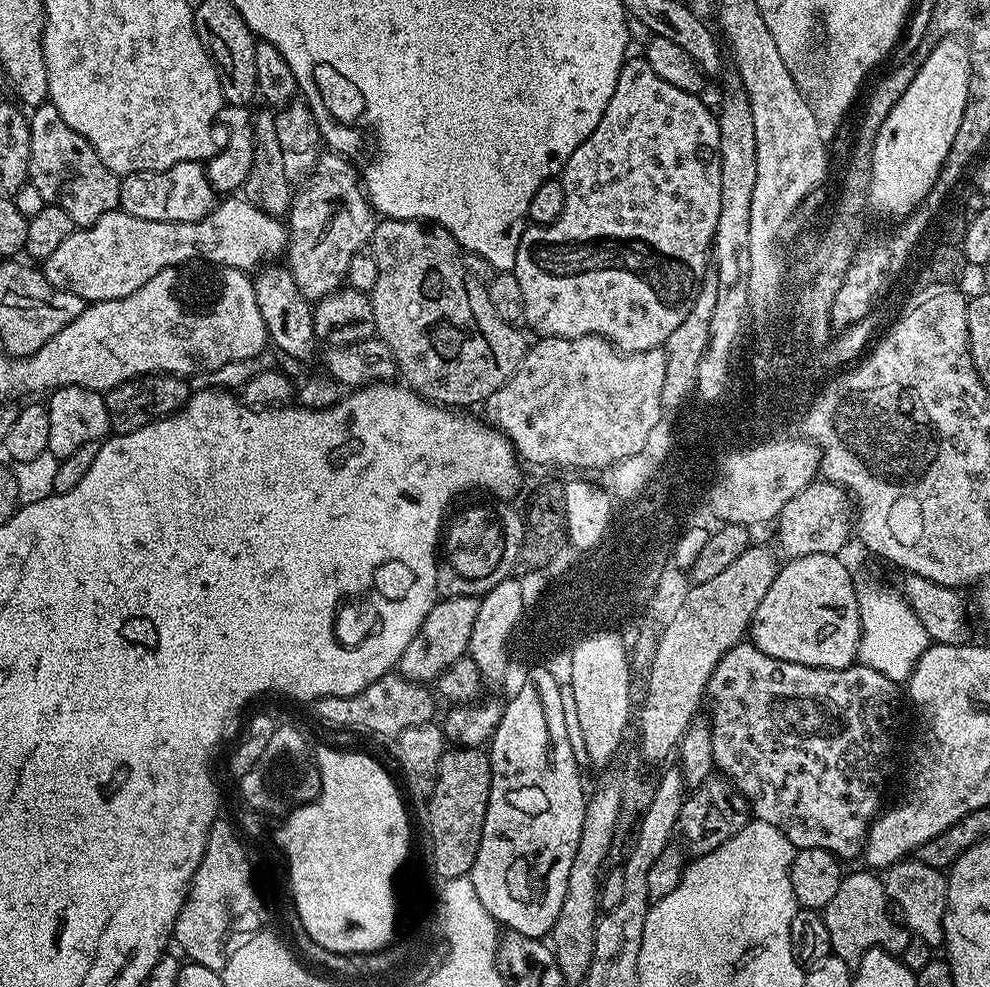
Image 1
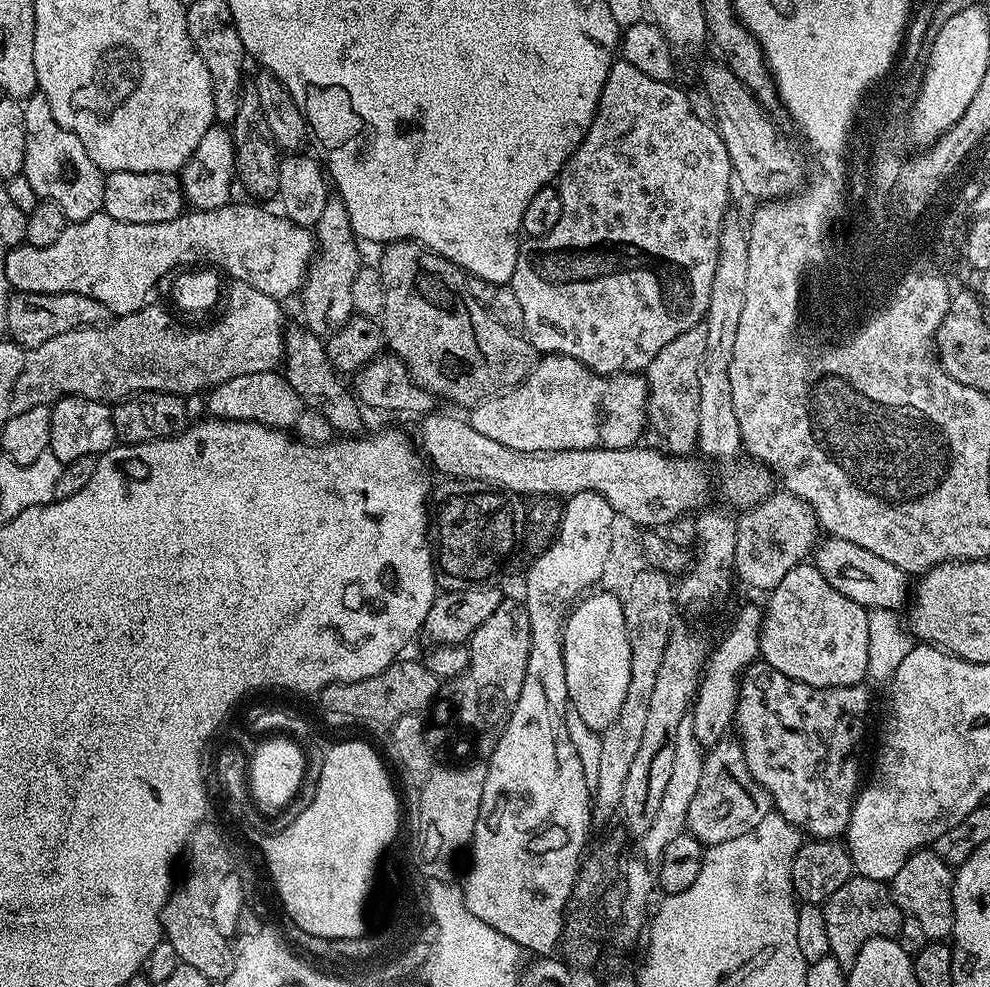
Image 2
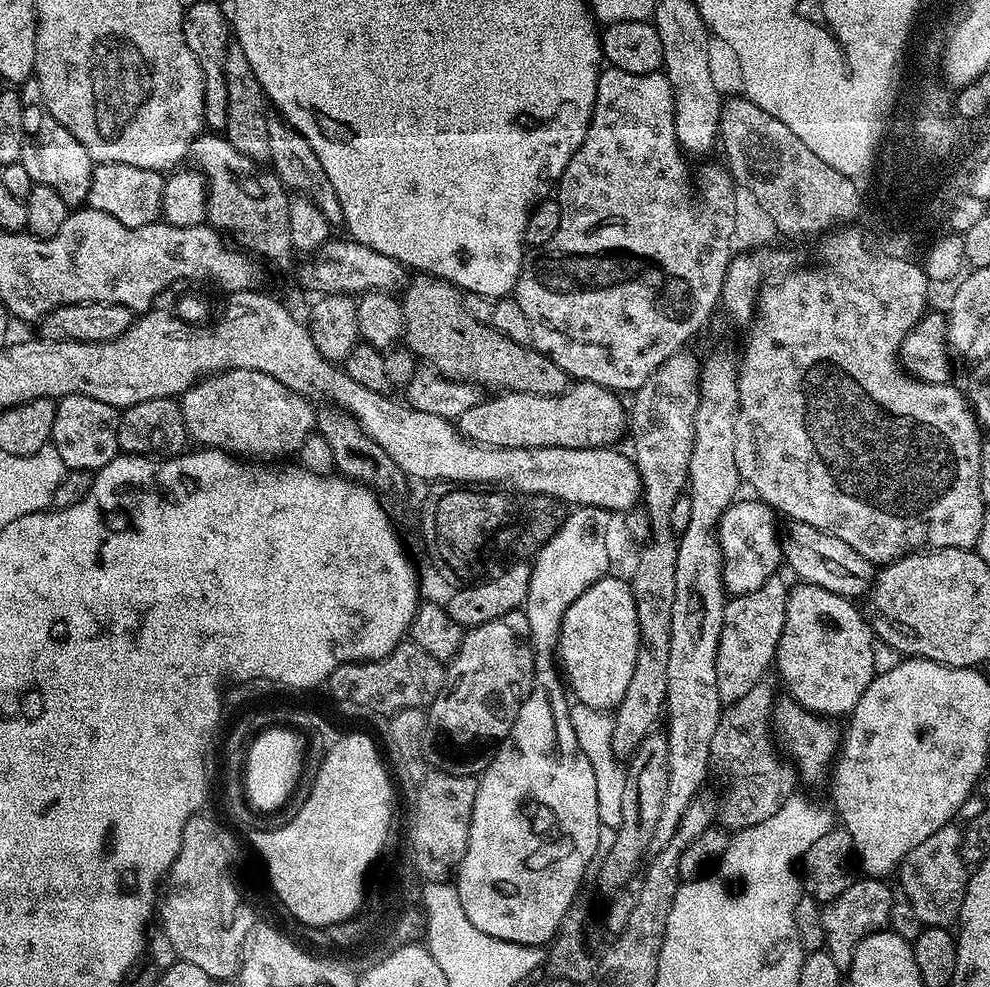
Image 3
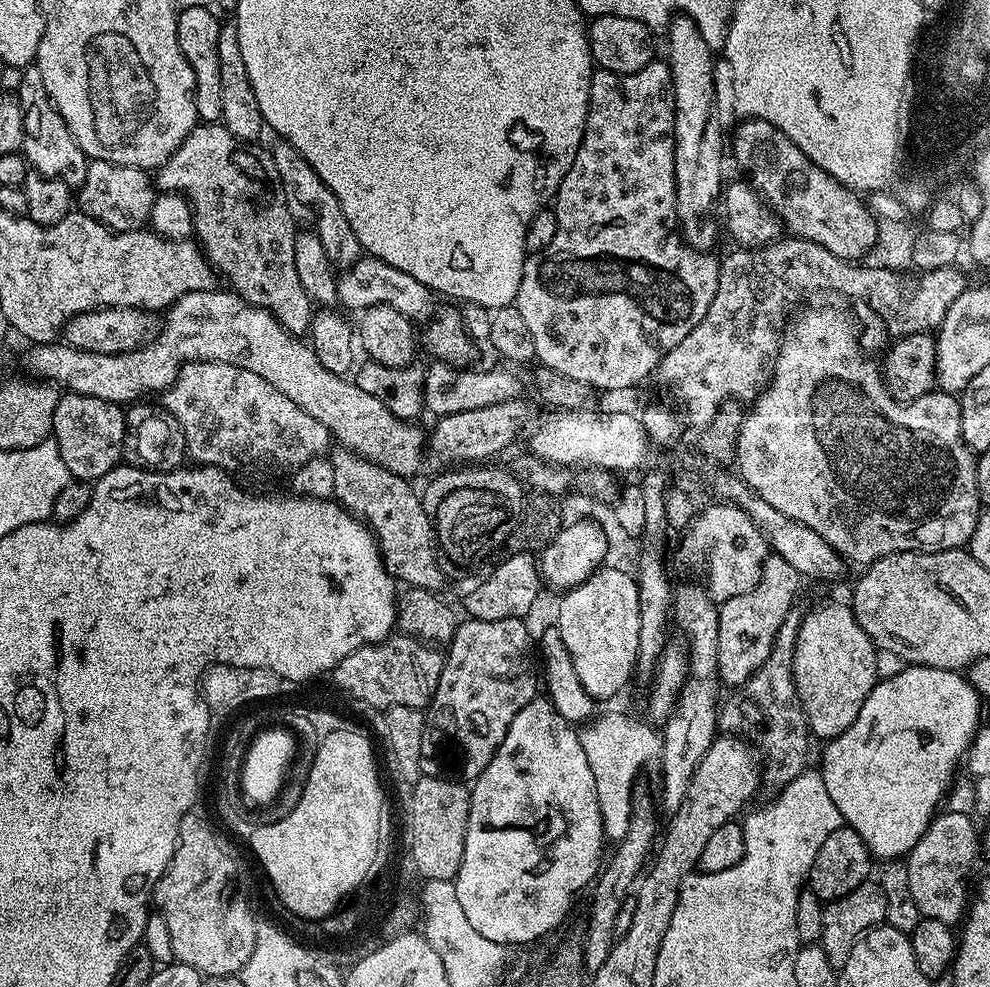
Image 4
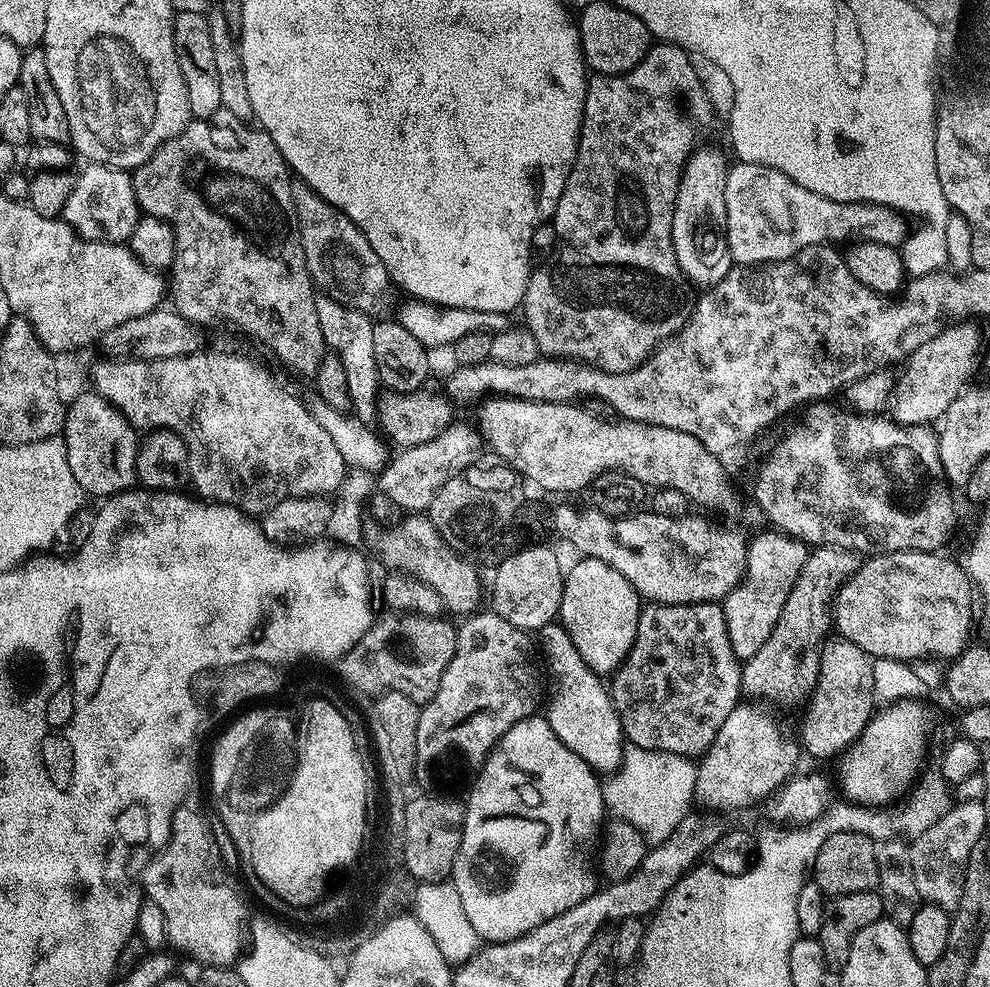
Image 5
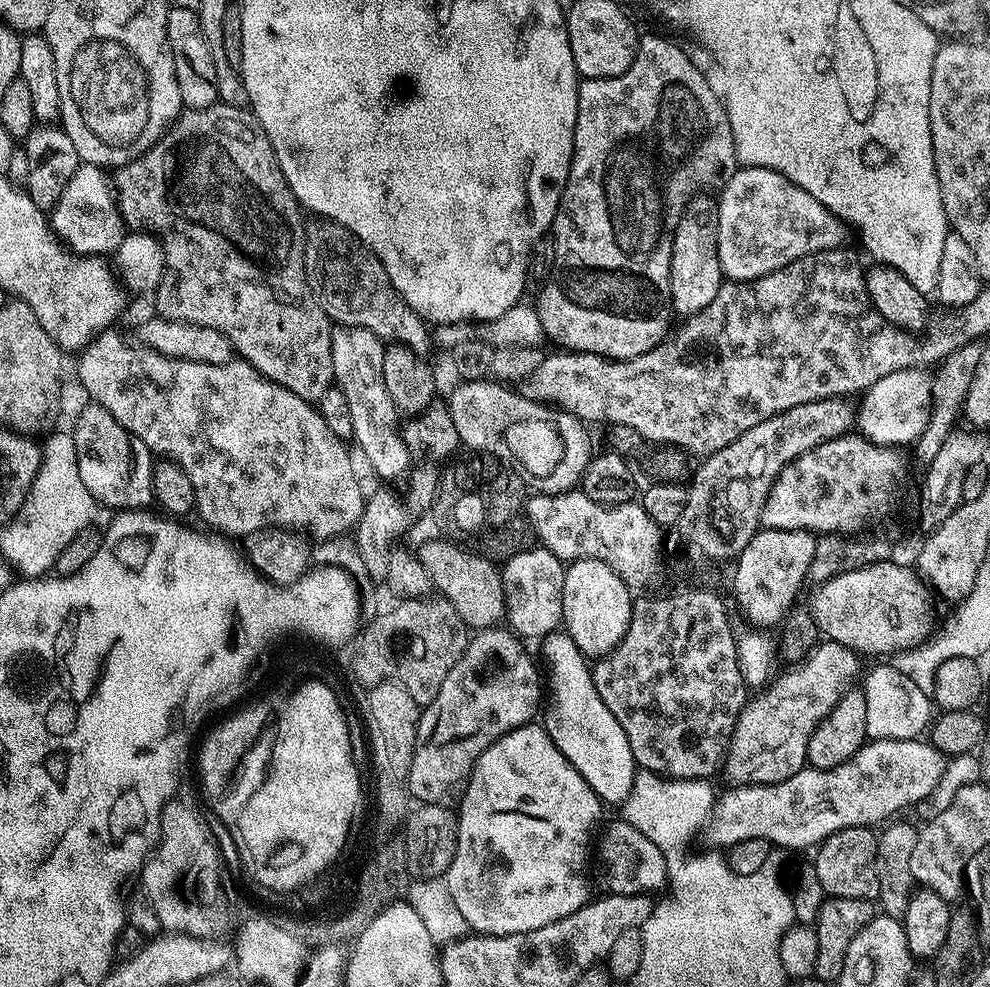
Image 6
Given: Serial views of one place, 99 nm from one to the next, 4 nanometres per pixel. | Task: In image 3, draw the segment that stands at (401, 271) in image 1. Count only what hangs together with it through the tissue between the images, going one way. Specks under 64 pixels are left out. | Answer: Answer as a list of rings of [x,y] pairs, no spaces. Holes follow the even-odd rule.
[[[413,275],[402,295],[404,305],[403,343],[413,356],[440,372],[447,380],[475,384],[496,394],[532,392],[536,396],[559,396],[570,386],[570,377],[553,360],[531,346],[506,338],[491,323],[478,321],[466,310],[465,293],[437,276]]]

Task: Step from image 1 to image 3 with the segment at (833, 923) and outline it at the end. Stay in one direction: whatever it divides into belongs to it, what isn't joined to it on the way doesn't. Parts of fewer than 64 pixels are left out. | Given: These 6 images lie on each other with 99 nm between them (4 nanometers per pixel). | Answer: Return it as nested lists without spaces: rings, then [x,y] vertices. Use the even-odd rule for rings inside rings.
[[[880,878],[853,879],[852,884],[846,886],[846,890],[842,890],[842,894],[838,894],[838,898],[834,898],[829,904],[823,905],[824,948],[830,954],[830,958],[834,958],[834,966],[838,966],[841,970],[846,970],[852,964],[854,950],[858,946],[858,942],[862,942],[862,938],[888,928],[894,893],[884,884],[887,883]]]

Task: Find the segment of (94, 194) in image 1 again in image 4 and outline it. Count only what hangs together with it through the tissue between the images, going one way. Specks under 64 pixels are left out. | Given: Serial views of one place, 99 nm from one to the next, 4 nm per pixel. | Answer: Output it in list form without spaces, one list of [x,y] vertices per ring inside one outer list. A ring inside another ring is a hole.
[[[35,66],[23,69],[18,87],[20,104],[24,108],[24,146],[22,155],[28,162],[31,171],[58,178],[66,182],[66,186],[73,190],[79,190],[82,182],[86,182],[86,170],[89,159],[78,146],[74,134],[66,126],[62,114],[52,107],[52,100],[46,94],[46,86],[42,86],[42,74]]]

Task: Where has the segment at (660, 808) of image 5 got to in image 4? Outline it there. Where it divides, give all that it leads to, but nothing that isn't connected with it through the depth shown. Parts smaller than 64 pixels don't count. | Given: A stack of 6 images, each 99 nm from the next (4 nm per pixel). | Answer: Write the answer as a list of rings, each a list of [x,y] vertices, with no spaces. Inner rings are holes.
[[[608,712],[585,725],[580,732],[582,748],[594,775],[595,790],[598,791],[604,835],[614,842],[624,837],[629,828],[629,816],[634,810],[637,772],[646,764],[657,763],[663,748],[661,735],[657,731],[655,733],[647,721],[641,720],[632,721],[626,714]]]

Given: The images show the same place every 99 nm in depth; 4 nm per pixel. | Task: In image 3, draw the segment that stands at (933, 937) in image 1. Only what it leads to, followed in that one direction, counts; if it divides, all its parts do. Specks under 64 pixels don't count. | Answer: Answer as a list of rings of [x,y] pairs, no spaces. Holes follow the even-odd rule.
[[[950,823],[942,826],[942,830],[934,830],[926,842],[918,842],[918,846],[906,854],[898,869],[903,899],[908,901],[920,921],[930,928],[951,929],[960,919],[970,868],[960,857],[962,832],[956,827],[955,823]]]

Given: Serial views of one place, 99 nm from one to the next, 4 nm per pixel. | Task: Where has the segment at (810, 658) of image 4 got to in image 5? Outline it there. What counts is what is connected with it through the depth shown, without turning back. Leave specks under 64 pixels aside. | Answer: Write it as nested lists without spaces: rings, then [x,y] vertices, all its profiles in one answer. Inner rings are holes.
[[[843,638],[825,639],[820,649],[820,673],[807,701],[808,713],[800,728],[799,743],[816,760],[839,757],[862,734],[874,715],[872,660],[854,642]]]

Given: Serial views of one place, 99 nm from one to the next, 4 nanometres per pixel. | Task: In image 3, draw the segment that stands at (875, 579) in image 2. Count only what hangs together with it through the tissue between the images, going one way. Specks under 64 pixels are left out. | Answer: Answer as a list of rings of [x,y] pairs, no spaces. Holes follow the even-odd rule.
[[[794,520],[787,526],[788,533],[782,536],[782,556],[797,581],[817,584],[834,594],[849,598],[863,597],[873,587],[878,575],[877,569],[872,561],[858,554],[854,546],[846,546],[842,538],[834,538],[834,534],[829,532],[820,532],[806,522]]]

